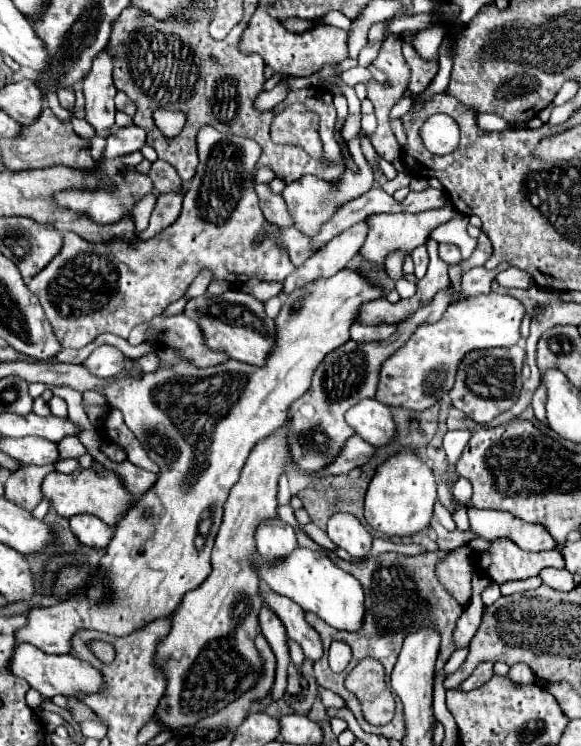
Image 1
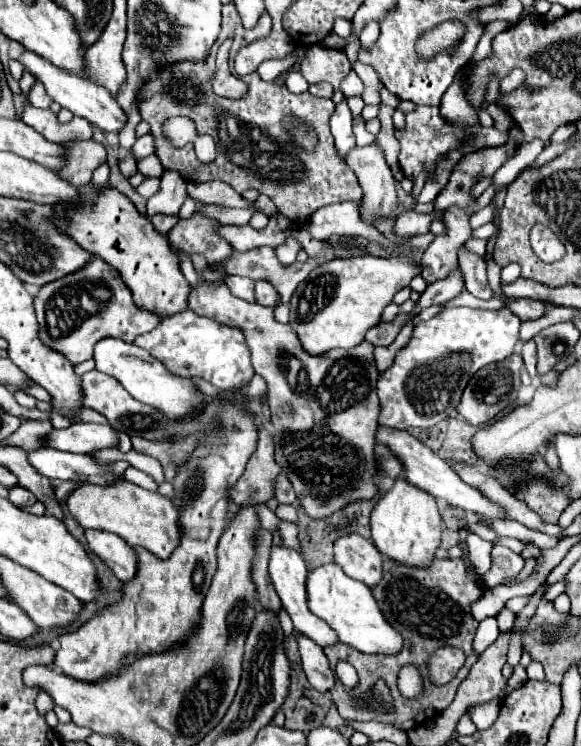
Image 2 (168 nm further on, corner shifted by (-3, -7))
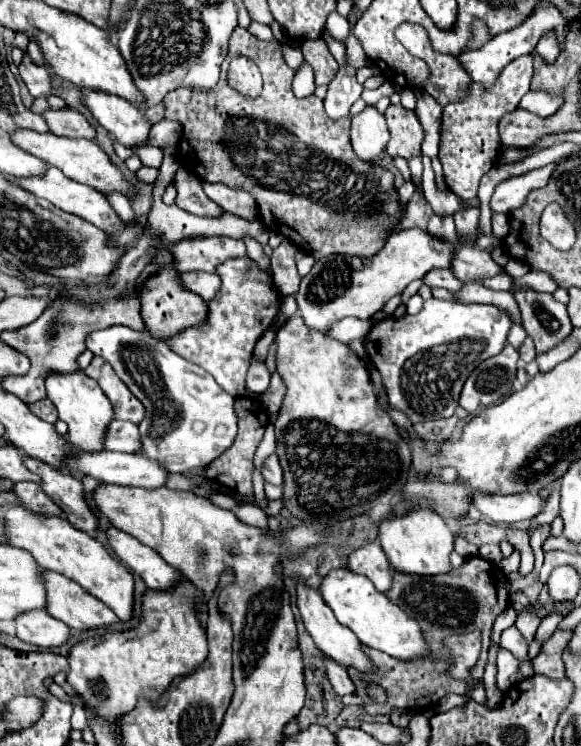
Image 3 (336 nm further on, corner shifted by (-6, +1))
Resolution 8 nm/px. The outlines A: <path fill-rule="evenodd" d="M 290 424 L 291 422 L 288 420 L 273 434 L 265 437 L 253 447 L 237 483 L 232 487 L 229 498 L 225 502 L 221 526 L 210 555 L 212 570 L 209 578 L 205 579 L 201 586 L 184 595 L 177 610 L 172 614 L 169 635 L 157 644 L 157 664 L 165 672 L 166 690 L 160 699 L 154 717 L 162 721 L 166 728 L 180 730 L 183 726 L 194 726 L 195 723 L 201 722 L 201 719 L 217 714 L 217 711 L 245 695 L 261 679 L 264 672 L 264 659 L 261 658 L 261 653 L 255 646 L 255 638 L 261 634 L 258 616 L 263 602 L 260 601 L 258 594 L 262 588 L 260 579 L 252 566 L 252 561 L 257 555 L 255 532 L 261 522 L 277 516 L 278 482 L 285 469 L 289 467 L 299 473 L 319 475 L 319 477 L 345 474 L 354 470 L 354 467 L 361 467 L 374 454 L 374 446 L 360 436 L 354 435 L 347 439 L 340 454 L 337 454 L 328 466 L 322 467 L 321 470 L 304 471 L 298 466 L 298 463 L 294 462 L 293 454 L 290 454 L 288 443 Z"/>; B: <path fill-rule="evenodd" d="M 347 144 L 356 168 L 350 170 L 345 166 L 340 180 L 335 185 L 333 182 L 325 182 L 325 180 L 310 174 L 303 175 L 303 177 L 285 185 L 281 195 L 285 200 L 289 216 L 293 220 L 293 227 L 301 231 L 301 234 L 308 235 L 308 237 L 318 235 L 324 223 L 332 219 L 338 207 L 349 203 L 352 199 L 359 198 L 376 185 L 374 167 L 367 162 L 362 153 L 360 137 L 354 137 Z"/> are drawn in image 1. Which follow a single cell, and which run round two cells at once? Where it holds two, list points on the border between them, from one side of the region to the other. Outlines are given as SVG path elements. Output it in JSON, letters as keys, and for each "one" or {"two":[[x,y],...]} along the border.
{"A":"one","B":"one"}

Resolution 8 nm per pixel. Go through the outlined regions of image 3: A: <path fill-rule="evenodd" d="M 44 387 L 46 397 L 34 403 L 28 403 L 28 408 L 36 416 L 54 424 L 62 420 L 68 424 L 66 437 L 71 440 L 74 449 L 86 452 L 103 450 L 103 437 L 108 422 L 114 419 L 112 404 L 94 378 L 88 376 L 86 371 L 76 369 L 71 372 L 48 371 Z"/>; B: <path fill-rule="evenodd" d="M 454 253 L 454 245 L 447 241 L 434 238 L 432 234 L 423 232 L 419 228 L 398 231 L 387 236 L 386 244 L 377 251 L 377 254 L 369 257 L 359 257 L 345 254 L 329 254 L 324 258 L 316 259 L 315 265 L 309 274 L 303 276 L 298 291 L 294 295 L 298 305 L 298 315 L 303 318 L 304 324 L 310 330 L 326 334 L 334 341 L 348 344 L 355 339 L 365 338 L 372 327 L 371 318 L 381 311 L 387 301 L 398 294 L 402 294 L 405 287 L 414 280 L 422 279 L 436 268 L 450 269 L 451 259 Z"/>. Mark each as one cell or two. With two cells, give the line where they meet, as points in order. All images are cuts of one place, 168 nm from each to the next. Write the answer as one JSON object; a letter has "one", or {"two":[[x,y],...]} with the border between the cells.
{"A":{"two":[[45,397],[53,404],[58,419]]},"B":{"two":[[369,319],[364,320],[347,316],[337,321],[325,333]]}}

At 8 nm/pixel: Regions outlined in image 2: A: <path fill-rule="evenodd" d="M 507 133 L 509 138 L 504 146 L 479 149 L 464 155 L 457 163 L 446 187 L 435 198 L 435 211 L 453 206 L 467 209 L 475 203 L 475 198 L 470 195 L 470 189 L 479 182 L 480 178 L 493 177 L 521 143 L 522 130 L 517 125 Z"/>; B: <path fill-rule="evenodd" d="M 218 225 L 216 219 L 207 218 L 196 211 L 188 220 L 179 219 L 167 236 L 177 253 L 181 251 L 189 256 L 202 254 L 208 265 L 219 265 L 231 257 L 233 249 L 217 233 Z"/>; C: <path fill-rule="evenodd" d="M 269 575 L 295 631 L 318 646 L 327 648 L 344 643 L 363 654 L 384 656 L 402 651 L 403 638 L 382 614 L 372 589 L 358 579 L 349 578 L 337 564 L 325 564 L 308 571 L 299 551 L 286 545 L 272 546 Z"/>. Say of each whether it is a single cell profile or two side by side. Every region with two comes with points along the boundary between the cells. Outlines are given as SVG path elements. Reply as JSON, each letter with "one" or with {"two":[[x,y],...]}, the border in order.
{"A":"one","B":"one","C":{"two":[[309,571],[305,584],[307,606],[336,632],[339,642]]}}

